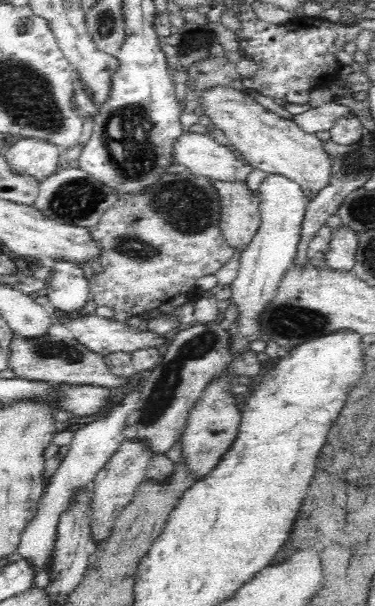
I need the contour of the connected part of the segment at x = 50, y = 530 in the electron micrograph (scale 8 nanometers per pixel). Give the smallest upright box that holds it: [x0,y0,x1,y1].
[17,387,141,588]

